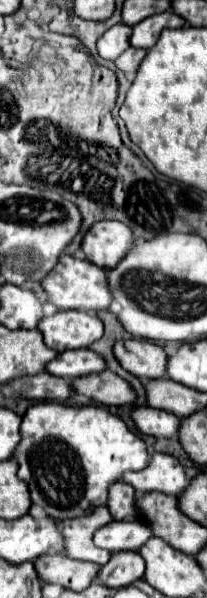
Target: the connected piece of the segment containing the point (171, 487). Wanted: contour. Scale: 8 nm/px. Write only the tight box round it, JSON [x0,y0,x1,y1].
[123,454,189,496]

